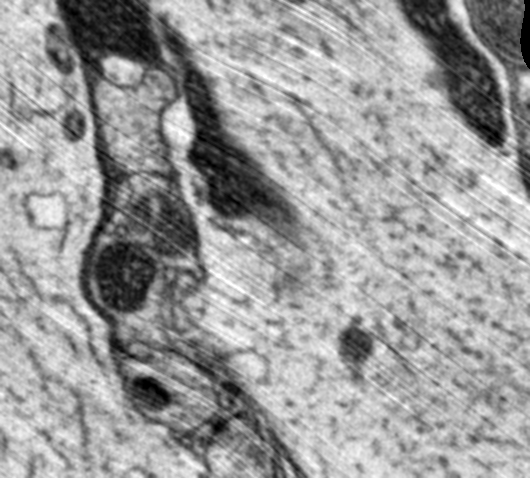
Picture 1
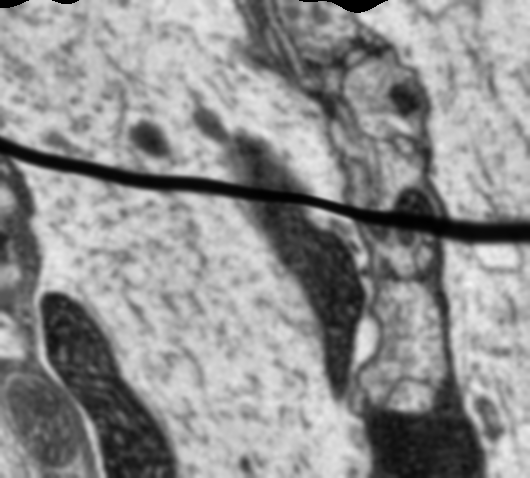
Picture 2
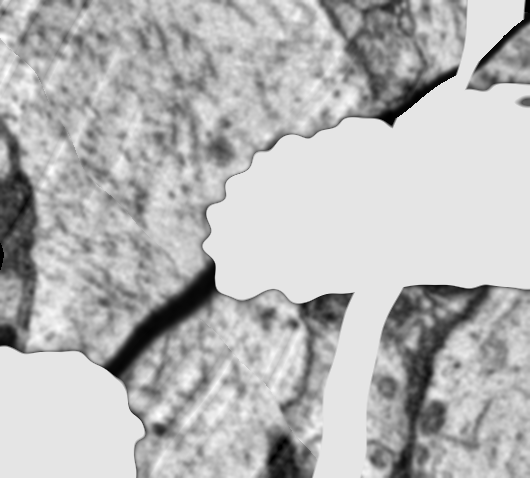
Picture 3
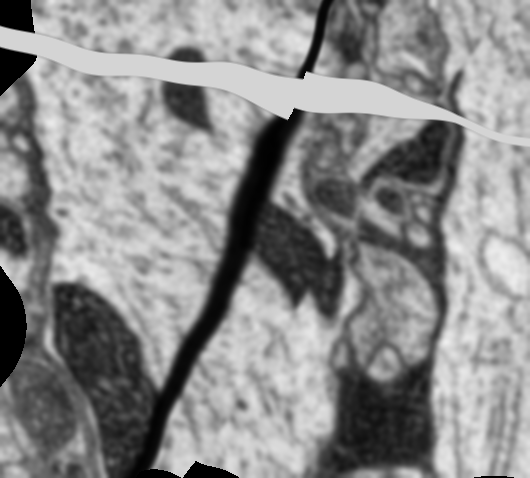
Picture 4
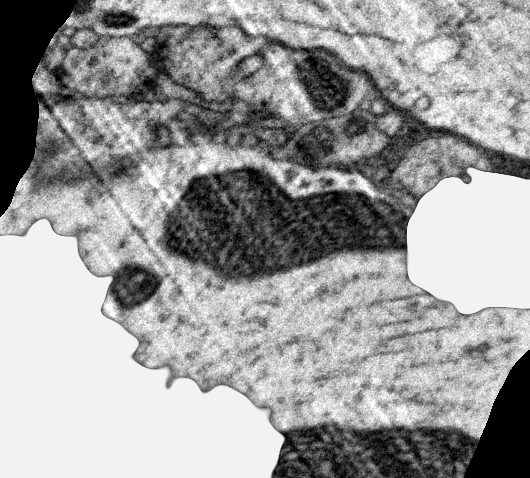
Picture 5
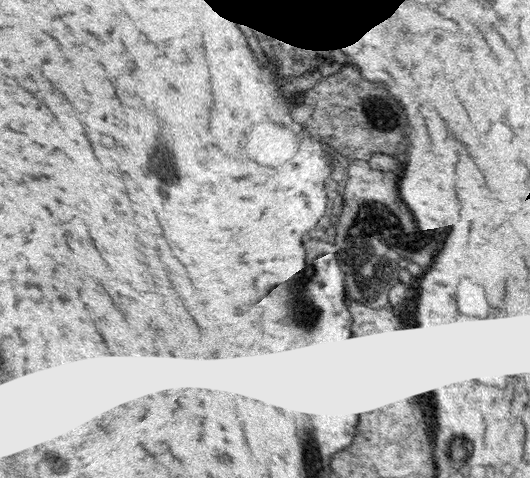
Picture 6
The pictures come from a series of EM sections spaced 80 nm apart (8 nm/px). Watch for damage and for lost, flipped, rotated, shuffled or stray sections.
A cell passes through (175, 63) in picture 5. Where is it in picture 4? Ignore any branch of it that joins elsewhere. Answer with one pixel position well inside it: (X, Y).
(406, 37)

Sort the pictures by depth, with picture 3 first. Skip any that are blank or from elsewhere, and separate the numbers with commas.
3, 6, 1, 2, 4, 5

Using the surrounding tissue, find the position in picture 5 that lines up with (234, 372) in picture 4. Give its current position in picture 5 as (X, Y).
(439, 319)

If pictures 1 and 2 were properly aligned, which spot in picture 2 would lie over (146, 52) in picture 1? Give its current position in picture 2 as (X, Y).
(389, 426)

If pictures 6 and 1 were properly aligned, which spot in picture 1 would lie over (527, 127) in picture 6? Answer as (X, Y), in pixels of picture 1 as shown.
(1, 412)

